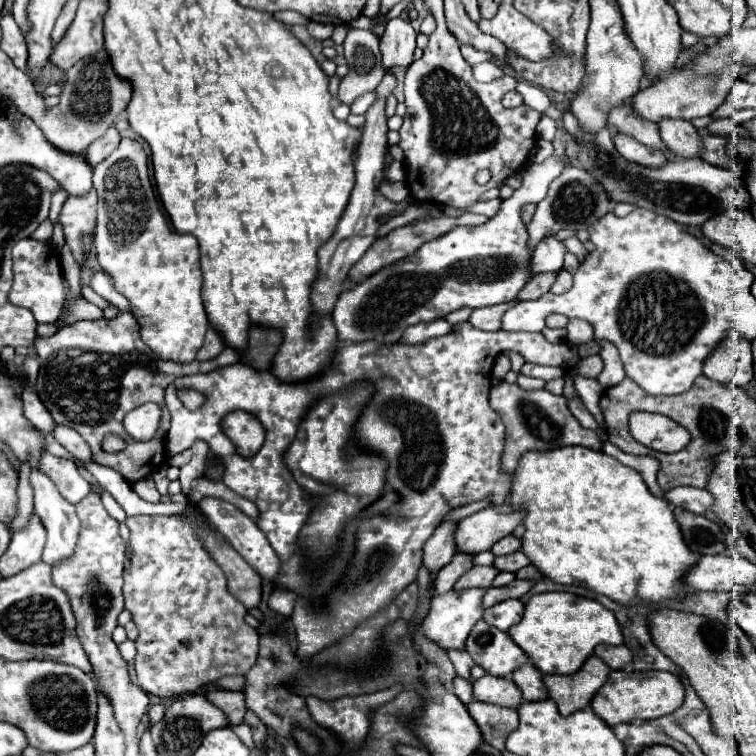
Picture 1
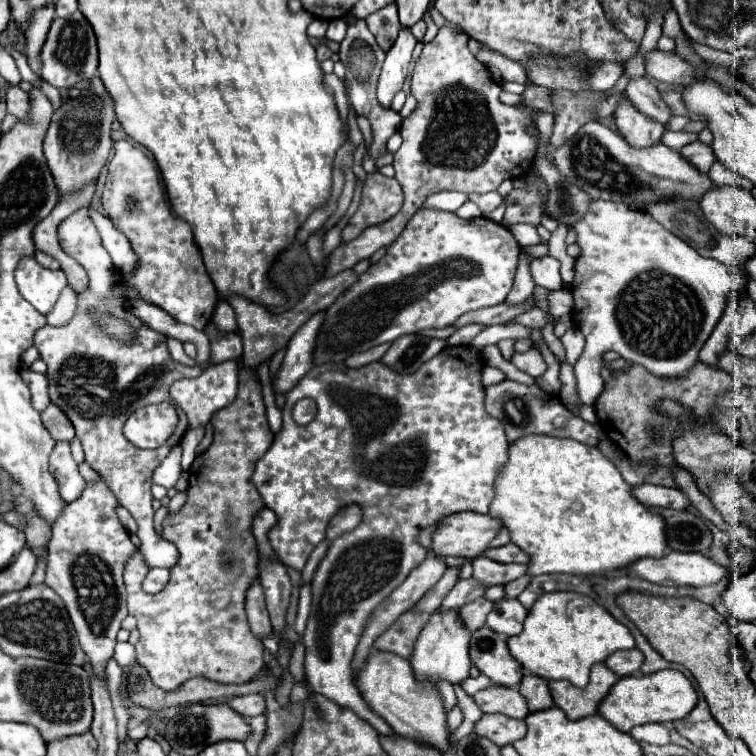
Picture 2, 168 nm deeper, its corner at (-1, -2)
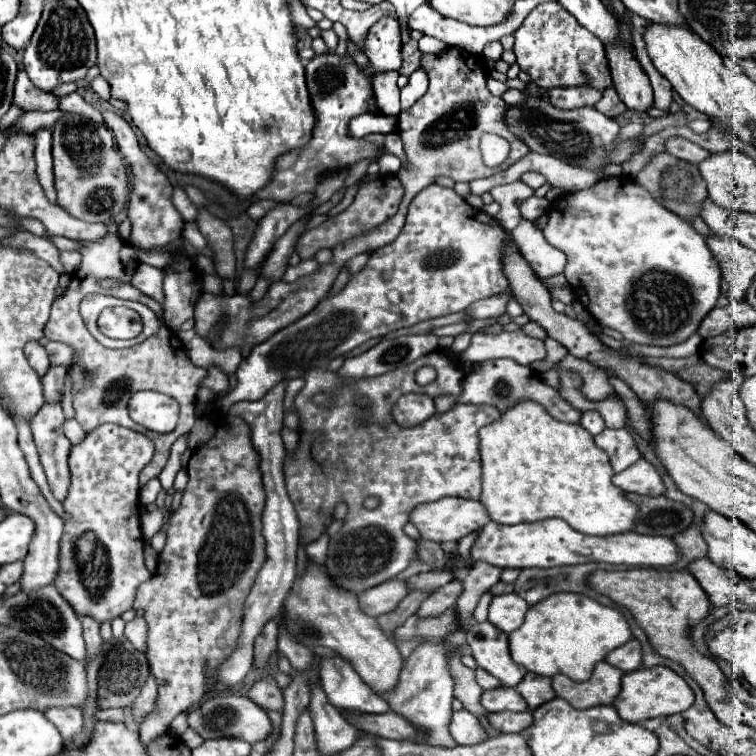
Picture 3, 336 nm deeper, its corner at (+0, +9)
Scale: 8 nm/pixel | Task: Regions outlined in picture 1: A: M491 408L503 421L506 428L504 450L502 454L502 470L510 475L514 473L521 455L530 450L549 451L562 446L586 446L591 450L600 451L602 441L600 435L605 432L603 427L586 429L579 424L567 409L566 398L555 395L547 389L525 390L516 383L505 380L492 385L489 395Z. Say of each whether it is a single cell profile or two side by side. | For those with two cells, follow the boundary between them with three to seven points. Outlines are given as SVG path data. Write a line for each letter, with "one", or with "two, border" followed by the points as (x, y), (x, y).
A: one

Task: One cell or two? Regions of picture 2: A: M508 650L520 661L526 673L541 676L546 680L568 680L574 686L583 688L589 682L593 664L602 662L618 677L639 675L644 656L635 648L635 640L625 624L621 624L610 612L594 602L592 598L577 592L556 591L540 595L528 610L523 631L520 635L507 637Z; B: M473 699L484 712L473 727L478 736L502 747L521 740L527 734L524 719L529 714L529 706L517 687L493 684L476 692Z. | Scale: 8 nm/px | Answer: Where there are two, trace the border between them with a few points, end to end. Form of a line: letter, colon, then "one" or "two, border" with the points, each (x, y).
A: two, border (634, 648), (616, 650), (603, 663)
B: two, border (484, 713), (499, 712), (510, 717), (523, 719)

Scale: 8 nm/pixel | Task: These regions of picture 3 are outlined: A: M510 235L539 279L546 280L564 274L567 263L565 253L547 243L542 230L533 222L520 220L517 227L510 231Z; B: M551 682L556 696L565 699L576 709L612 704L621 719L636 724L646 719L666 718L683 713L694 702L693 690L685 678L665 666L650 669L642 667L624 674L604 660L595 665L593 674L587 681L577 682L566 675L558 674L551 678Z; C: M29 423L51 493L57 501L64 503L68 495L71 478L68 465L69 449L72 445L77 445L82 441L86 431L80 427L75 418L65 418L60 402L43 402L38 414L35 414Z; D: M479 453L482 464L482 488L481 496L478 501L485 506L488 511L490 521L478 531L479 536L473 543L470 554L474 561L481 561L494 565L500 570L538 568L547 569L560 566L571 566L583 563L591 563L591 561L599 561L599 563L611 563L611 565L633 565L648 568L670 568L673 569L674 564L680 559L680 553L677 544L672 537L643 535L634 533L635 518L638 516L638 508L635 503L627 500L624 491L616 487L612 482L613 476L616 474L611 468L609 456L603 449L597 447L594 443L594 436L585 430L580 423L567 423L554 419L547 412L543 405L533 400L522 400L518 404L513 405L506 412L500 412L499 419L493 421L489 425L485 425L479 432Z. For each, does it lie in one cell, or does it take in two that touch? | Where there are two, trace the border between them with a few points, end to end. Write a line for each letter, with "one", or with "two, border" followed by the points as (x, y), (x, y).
A: one
B: two, border (623, 673), (620, 680), (620, 690), (613, 703)
C: two, border (66, 418), (63, 421), (62, 430), (64, 436), (72, 444)
D: two, border (490, 520), (516, 524), (556, 516), (578, 532), (587, 535), (609, 535), (633, 530)

